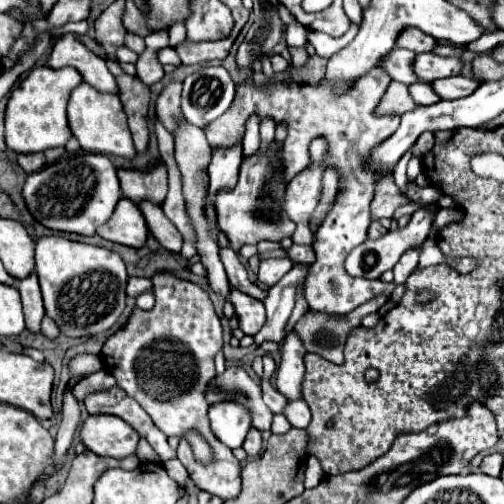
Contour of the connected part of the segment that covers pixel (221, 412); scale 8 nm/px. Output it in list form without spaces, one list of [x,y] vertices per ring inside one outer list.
[[[217,401],[209,407],[213,433],[231,449],[243,445],[251,429],[251,417],[251,411],[239,401]]]

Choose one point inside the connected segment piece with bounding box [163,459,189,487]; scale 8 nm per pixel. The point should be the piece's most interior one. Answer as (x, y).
(174, 468)

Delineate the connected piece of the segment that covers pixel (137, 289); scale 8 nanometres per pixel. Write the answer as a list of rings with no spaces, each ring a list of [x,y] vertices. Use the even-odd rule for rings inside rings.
[[[131,277],[127,283],[127,295],[129,297],[141,295],[145,289],[151,289],[151,281],[145,277]]]

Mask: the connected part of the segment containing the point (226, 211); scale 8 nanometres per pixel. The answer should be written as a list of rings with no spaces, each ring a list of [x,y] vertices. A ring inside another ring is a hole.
[[[273,141],[265,153],[257,151],[255,155],[243,157],[237,185],[233,189],[221,189],[215,195],[219,229],[227,233],[229,243],[235,251],[245,243],[257,245],[263,239],[281,241],[285,237],[291,237],[295,231],[295,223],[287,217],[285,211],[281,211],[287,191],[287,183],[283,181],[285,177],[281,153],[281,147],[277,145],[277,141]]]

